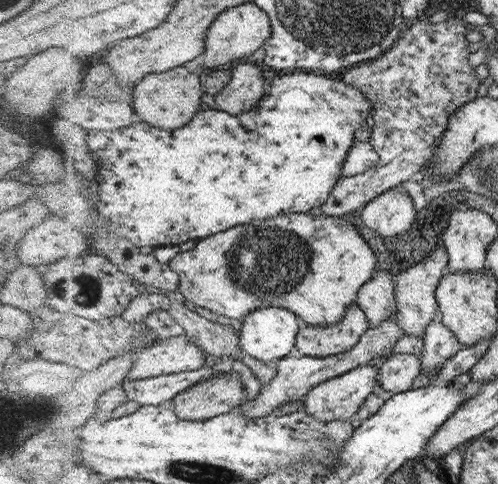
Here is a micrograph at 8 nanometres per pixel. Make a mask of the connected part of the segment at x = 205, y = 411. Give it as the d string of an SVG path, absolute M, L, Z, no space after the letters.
M227 367L219 376L179 395L174 400L177 414L181 420L211 420L241 408L248 396L241 378L241 372Z

